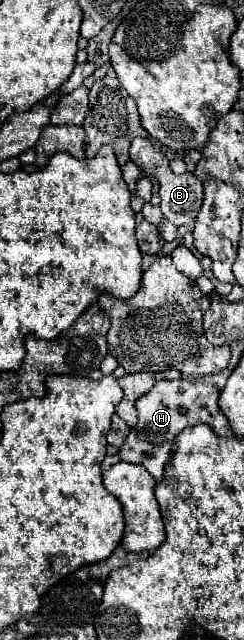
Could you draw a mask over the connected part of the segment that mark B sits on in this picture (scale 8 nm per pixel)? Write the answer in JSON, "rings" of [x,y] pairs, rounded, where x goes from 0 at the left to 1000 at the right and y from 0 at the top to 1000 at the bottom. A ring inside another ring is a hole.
{"rings":[[[553,216],[553,220],[537,223],[537,233],[529,233],[529,245],[537,252],[574,261],[586,267],[590,256],[598,267],[607,263],[635,263],[635,277],[643,277],[643,286],[652,286],[652,323],[668,330],[668,336],[717,348],[725,355],[758,355],[758,352],[783,352],[799,342],[807,342],[807,333],[824,327],[824,317],[832,317],[832,289],[824,283],[791,273],[791,270],[750,270],[750,273],[717,273],[701,264],[693,264],[693,255],[684,255],[684,245],[668,244],[652,233],[652,227],[615,223],[594,216]]]}

